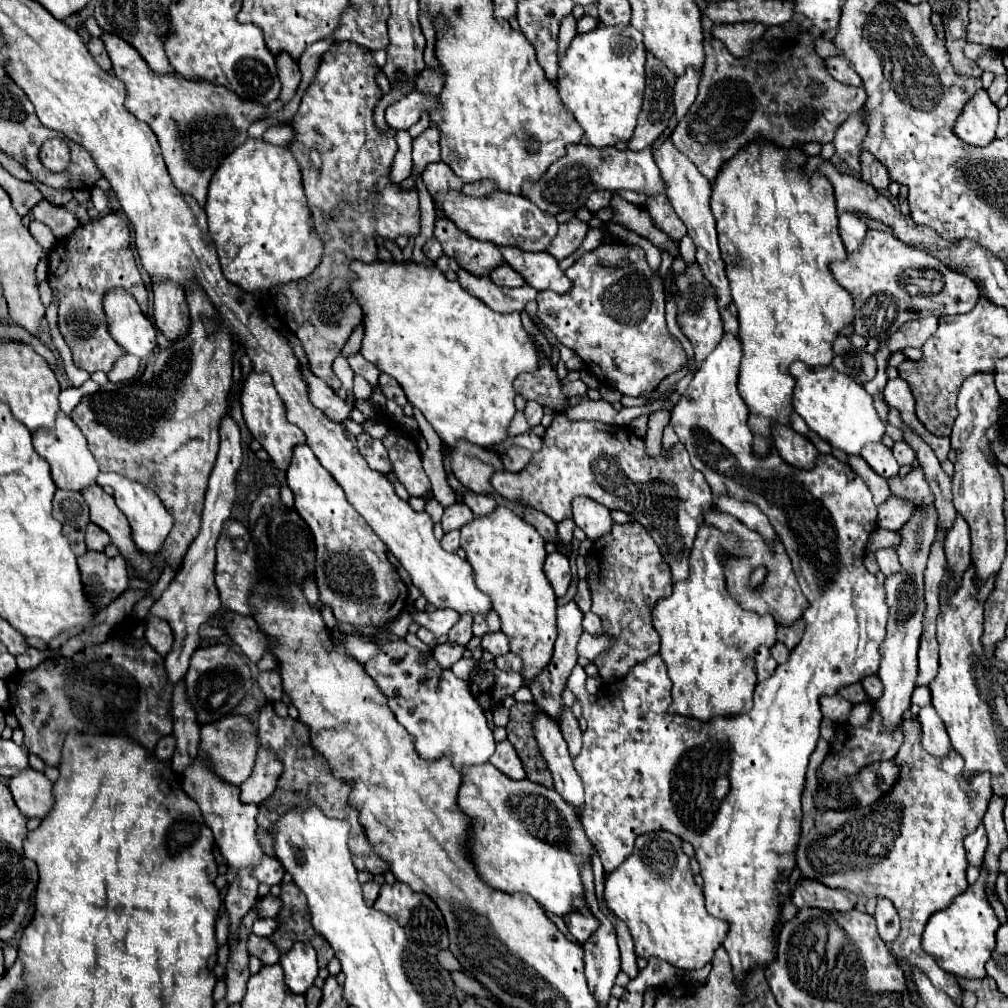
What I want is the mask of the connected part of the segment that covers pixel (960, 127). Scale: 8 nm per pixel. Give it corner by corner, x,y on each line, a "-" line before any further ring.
978,90
956,120
954,132
970,146
988,146
996,138
996,126
998,108
990,102
986,90

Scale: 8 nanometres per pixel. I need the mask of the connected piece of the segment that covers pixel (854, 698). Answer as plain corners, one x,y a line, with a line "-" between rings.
858,682
858,684
852,684
852,686
846,686
846,688
844,688
844,690
840,690
838,694
840,694
840,696
844,696
844,698
848,698
852,704
868,702
868,696
866,696
864,688
860,686
860,682

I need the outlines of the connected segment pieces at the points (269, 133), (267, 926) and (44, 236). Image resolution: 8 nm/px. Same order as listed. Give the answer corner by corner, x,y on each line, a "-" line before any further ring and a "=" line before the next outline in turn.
290,124
274,126
269,128
262,136
266,142
276,146
285,146
294,136
293,128
=
258,918
258,920
254,920
252,932
254,932
254,934
258,934
258,936
270,936
270,934
272,934
276,928
278,928
276,918
268,918
268,920
=
38,220
30,222
30,232
32,232
32,236
34,236
38,244
45,250
52,250
57,243
56,236
52,234
52,230
46,224
38,222

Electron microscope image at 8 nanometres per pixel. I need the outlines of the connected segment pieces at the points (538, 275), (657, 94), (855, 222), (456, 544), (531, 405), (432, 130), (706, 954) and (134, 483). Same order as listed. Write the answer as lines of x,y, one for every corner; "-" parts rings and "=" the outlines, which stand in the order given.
514,246
500,248
506,262
522,274
526,284
536,290
554,290
558,294
566,294
572,290
572,282
566,278
558,260
548,252
524,252
=
648,54
644,106
634,136
628,142
628,150
640,152
644,148
650,148
664,134
674,114
674,104
672,104
674,84
676,78
672,78
672,72
664,70
664,66
660,66
660,62
656,62
656,58
=
850,212
840,214
840,238
848,252
854,252
862,246
866,232
868,232
868,226
860,218
852,216
=
448,532
448,534
444,534
444,538
442,538
442,548
446,550
446,552
456,552
458,548
460,548
460,532
=
528,402
526,408
524,408
524,414
526,414
526,420
528,420
530,428
534,428
534,426
540,424
540,420
544,416
544,410
542,410
542,406
538,402
=
430,126
426,132
422,132
416,140
414,140
414,168
418,172
424,172
424,168
432,162
440,160
440,130
436,126
=
666,830
636,838
632,858
606,876
604,900
628,926
638,956
656,956
684,970
708,964
728,932
728,922
710,916
704,908
704,894
690,870
690,858
682,852
682,840
=
102,474
98,478
98,484
108,484
114,488
114,500
118,504
118,508
128,516
130,526
132,526
132,538
136,542
136,546
146,552
146,554
156,554
164,542
164,538
168,536
168,532
172,530
172,516
168,514
168,510
162,506
160,498
142,482
138,480
130,480
122,474

